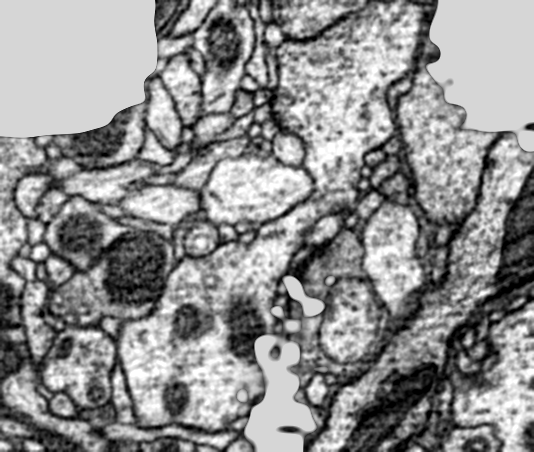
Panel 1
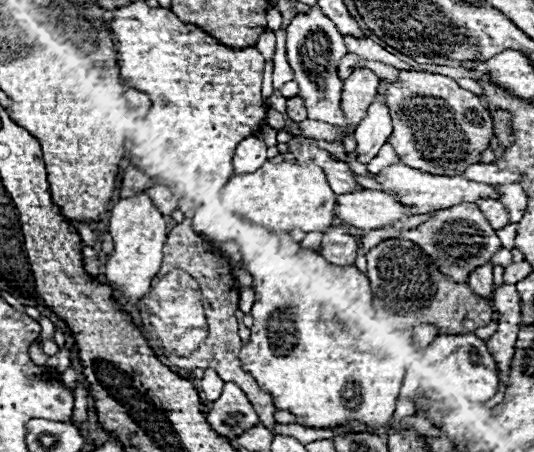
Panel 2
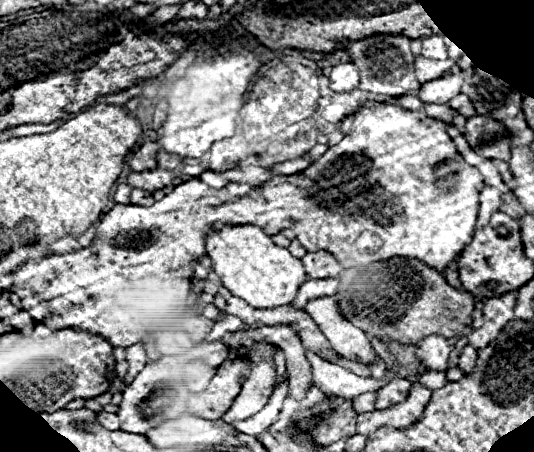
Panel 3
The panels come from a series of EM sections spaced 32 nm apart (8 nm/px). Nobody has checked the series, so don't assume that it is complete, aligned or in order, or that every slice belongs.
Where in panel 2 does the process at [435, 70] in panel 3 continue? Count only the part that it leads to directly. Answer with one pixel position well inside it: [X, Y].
[257, 440]

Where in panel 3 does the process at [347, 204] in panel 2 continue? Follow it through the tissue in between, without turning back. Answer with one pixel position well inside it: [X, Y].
[350, 342]

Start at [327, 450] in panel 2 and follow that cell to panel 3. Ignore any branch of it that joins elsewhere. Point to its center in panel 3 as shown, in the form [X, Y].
[462, 103]

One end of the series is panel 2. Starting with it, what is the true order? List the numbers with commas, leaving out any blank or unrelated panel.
2, 1, 3

